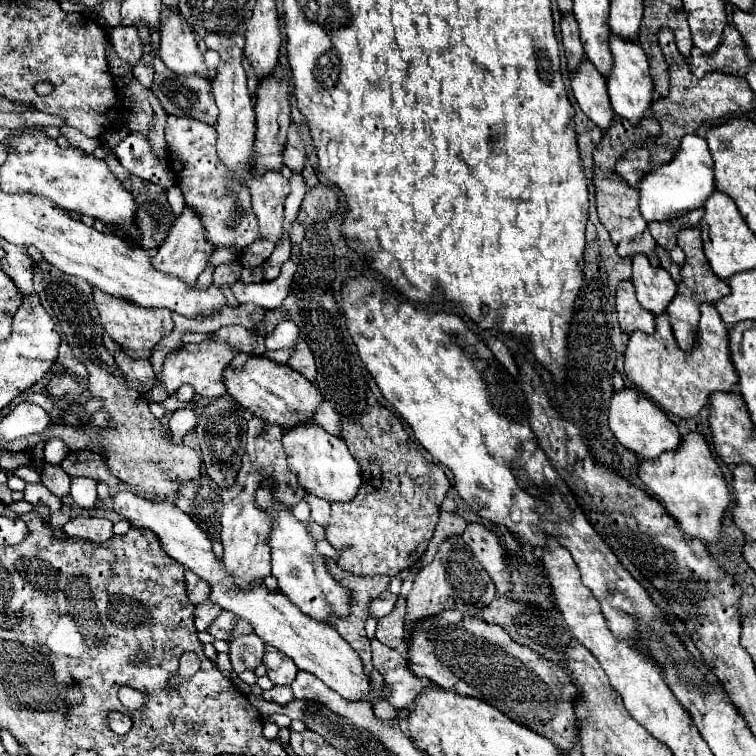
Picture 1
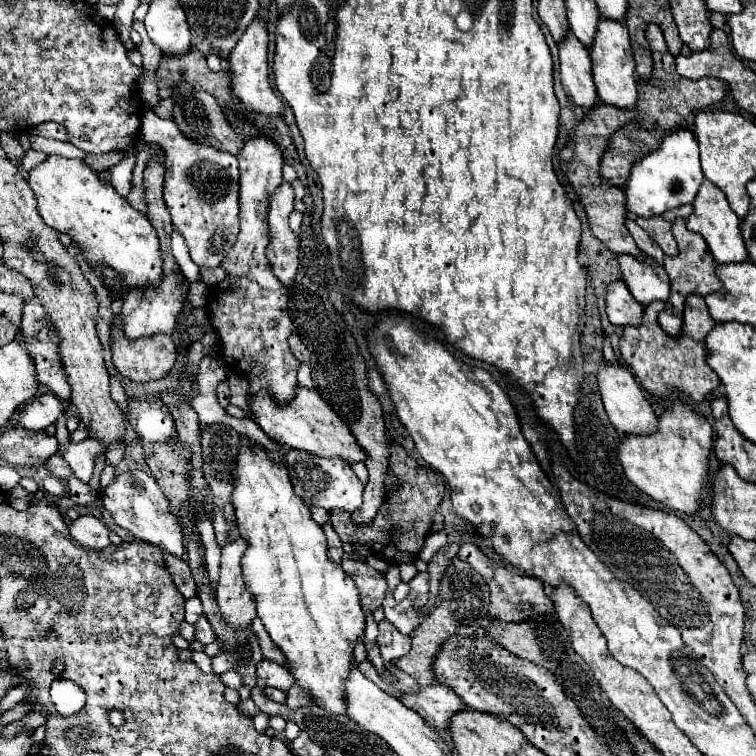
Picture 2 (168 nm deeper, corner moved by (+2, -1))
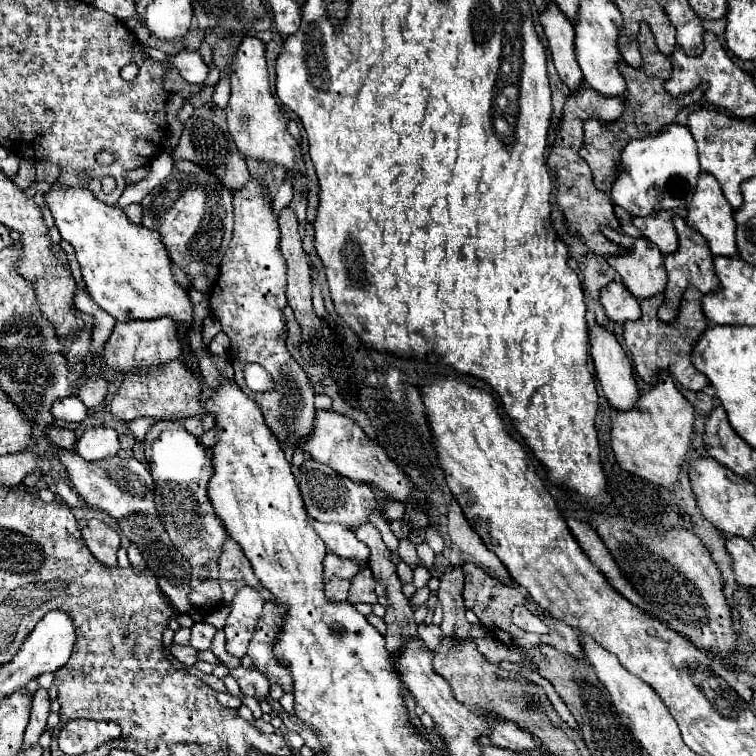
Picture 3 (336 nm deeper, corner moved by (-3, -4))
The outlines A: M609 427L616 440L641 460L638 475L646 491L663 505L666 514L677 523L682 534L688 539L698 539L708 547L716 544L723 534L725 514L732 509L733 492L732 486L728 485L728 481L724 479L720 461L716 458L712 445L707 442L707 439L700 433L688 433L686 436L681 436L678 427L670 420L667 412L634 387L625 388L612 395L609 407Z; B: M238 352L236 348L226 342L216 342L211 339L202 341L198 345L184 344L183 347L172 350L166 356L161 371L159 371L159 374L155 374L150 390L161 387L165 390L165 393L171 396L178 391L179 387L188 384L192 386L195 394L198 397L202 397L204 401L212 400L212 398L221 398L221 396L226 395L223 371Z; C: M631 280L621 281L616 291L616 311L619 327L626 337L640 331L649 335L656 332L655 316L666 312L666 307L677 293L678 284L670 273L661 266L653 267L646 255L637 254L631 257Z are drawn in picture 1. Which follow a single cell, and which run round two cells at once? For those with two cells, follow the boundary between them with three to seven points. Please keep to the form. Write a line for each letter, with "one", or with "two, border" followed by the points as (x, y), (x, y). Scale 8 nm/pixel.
A: two, border (682, 436), (675, 448), (665, 450), (650, 461), (641, 460)
B: one
C: two, border (631, 280), (637, 300), (654, 316)

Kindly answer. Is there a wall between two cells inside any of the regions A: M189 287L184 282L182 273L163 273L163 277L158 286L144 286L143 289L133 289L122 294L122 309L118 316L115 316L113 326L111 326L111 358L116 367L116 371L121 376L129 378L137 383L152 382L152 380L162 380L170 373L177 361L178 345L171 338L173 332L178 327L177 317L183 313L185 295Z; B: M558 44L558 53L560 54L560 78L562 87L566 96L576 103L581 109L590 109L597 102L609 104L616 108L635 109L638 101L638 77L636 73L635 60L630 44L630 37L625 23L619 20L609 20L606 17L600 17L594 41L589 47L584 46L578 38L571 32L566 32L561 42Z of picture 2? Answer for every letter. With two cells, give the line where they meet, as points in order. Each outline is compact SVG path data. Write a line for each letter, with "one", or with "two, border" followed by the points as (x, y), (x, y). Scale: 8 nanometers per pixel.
A: two, border (119, 315), (123, 333), (130, 339), (150, 337), (158, 333), (171, 336)
B: two, border (589, 47), (587, 51), (591, 63), (591, 76), (599, 100)

